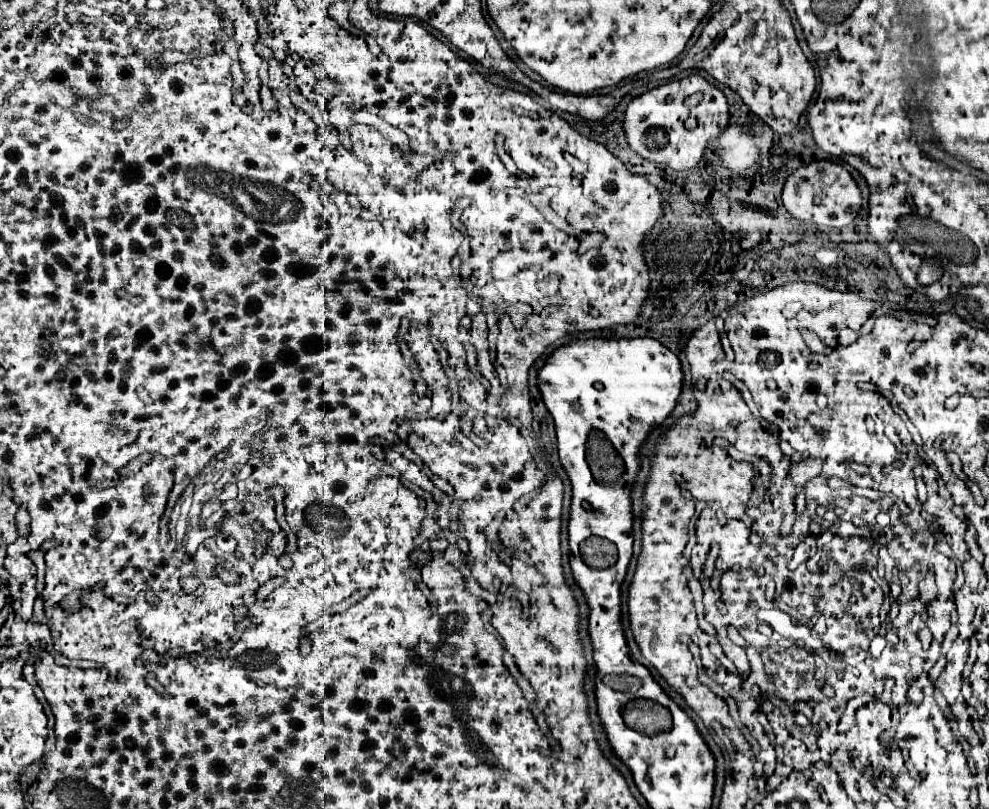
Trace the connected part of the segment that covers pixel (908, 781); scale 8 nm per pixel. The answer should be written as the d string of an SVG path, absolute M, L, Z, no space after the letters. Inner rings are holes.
M886 771L884 774L890 776L896 784L899 784L897 788L904 793L909 793L916 785L916 780L909 775L895 776L890 771Z

